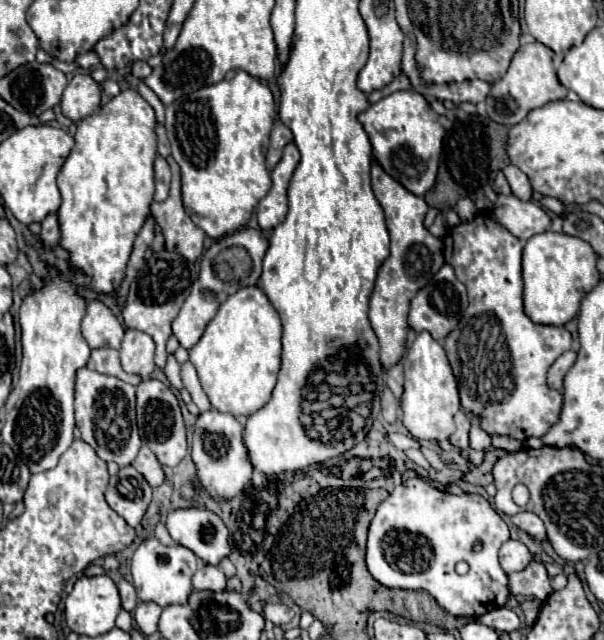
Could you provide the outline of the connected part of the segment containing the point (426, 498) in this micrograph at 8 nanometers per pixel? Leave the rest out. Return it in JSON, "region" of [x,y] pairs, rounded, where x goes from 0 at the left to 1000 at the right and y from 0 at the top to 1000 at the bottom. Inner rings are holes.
{"region":[[[685,745],[659,758],[642,780],[629,786],[623,805],[609,827],[609,858],[606,880],[616,902],[636,917],[659,920],[702,920],[709,923],[745,961],[765,964],[795,964],[811,952],[831,948],[844,930],[841,923],[841,898],[831,892],[825,877],[825,858],[831,848],[844,842],[841,820],[818,798],[818,792],[798,777],[785,770],[745,773],[722,764],[699,745]],[[785,848],[795,848],[795,858],[785,858]],[[758,877],[772,877],[778,892],[765,902],[752,892]]]}

